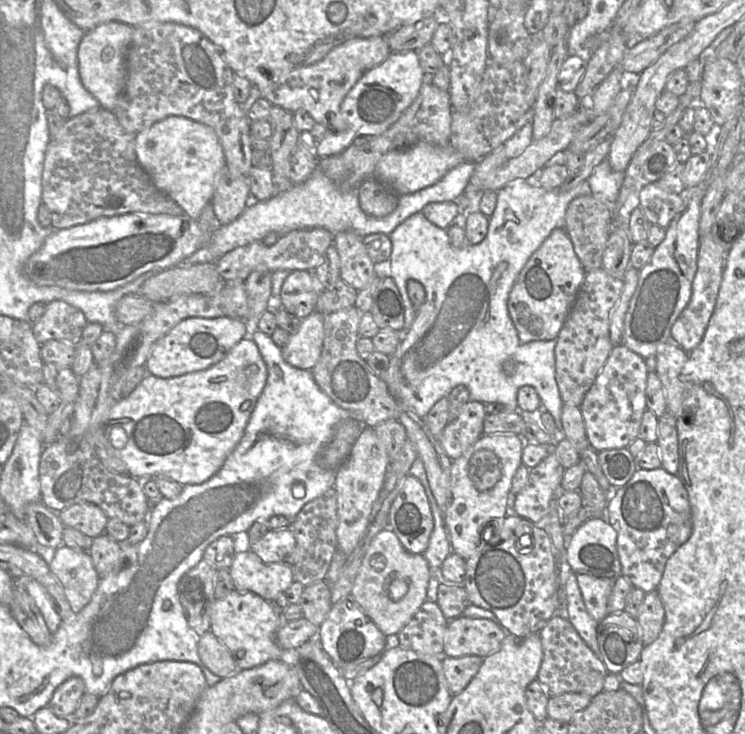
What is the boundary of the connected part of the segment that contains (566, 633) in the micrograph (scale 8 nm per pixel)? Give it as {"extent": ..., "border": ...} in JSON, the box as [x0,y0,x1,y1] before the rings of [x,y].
{"extent":[536,613,608,697],"border":[[[556,613],[539,631],[543,658],[536,680],[542,684],[549,697],[564,693],[583,693],[595,697],[604,690],[608,671],[599,657],[587,646],[565,613]]]}

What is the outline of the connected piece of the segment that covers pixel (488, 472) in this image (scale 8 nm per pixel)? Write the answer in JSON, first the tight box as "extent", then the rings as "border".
{"extent":[468,450,502,492],"border":[[[480,450],[473,454],[468,463],[468,473],[479,492],[492,489],[502,476],[500,458],[491,450]]]}

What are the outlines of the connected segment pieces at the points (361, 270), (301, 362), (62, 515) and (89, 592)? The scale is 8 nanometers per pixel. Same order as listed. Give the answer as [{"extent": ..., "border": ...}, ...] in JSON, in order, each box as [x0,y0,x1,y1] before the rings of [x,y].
[{"extent":[333,231,374,291],"border":[[[352,231],[333,236],[340,257],[340,276],[357,291],[364,289],[374,276],[374,262],[363,244],[363,237]]]},{"extent":[281,310,324,370],"border":[[[314,310],[303,318],[298,331],[289,335],[287,344],[281,349],[283,358],[293,367],[311,370],[319,360],[324,340],[324,314]]]},{"extent":[58,503,108,538],"border":[[[78,503],[59,512],[58,517],[66,527],[76,529],[90,538],[96,538],[105,532],[108,518],[92,503]]]},{"extent":[49,545,100,614],"border":[[[60,545],[49,568],[62,586],[70,608],[77,614],[91,600],[100,579],[89,553]]]}]

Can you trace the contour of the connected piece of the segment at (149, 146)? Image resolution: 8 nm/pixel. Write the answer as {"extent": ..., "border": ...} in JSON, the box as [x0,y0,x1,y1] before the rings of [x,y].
{"extent":[135,116,226,220],"border":[[[169,116],[151,127],[139,132],[135,137],[135,154],[154,185],[178,204],[186,215],[197,220],[204,207],[211,204],[215,178],[226,164],[220,141],[209,126],[182,116]]]}

